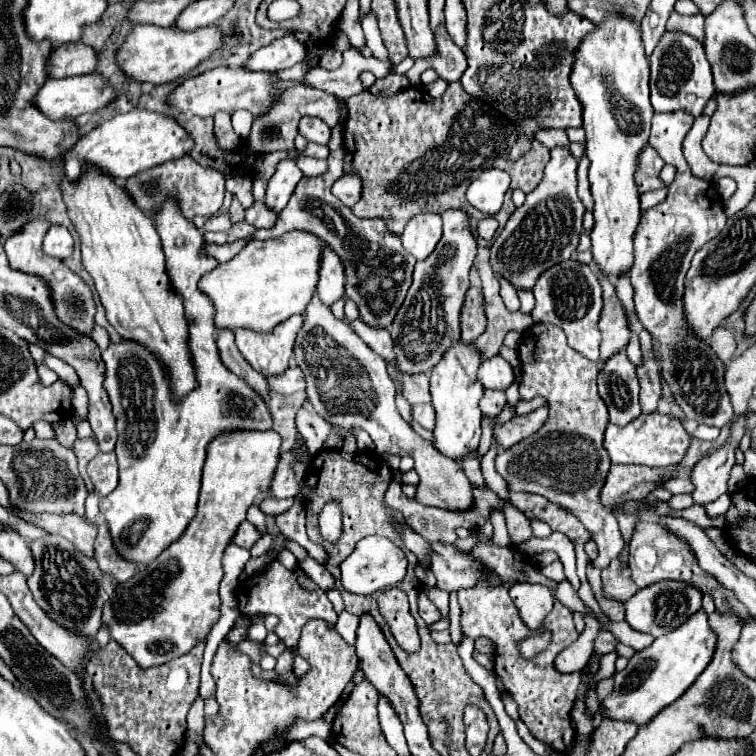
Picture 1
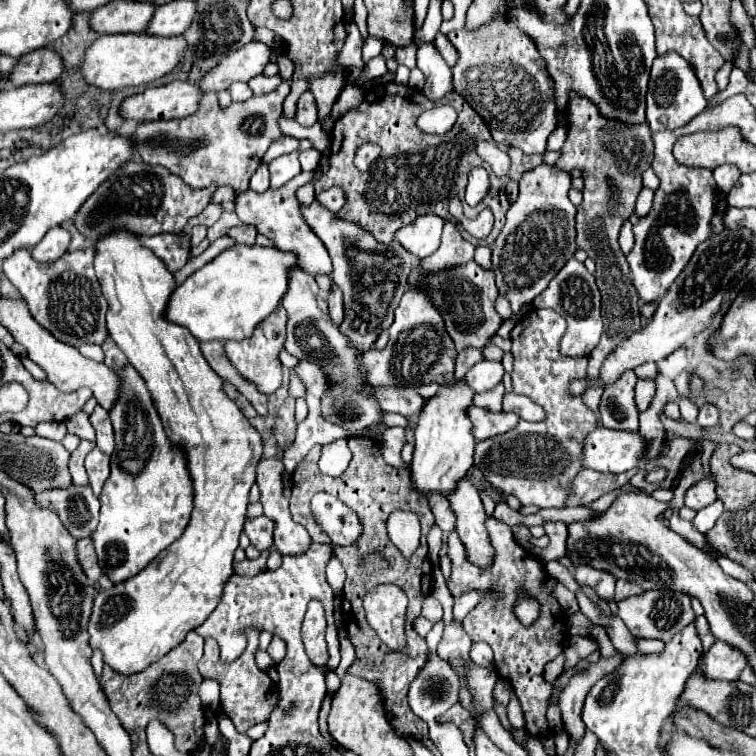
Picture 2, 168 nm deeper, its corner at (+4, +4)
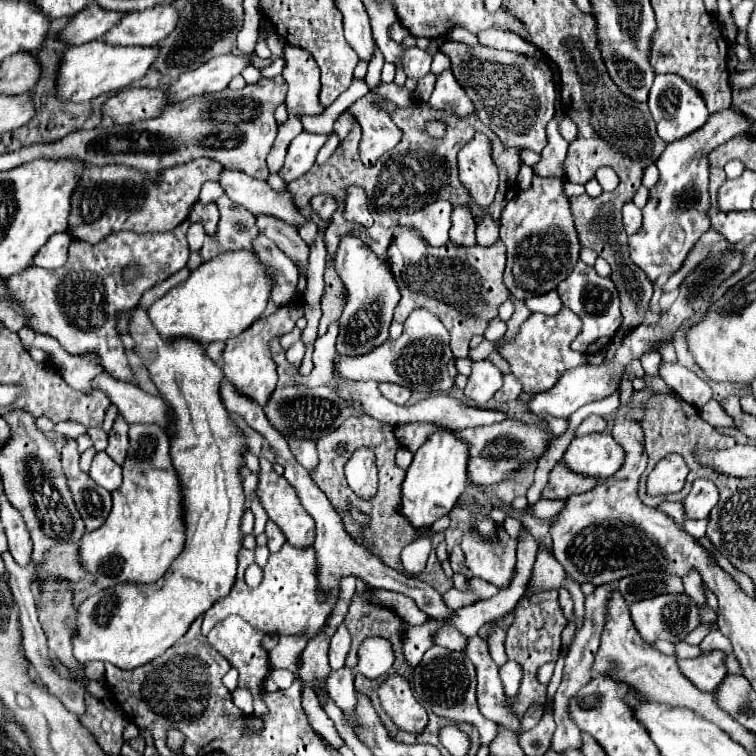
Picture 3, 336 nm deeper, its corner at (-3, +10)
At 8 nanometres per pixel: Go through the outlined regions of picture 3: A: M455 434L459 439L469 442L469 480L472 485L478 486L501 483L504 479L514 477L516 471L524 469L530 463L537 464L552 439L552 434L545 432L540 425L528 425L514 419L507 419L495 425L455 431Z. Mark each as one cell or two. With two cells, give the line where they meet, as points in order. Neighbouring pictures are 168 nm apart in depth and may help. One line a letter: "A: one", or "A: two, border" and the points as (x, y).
A: one

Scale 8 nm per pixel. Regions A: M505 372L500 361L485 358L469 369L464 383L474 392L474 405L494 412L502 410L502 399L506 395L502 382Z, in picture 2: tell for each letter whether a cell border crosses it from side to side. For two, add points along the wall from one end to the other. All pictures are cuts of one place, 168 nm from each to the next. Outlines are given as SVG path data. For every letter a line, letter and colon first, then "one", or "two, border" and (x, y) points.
A: two, border (502, 382), (497, 383), (488, 390), (474, 394)

